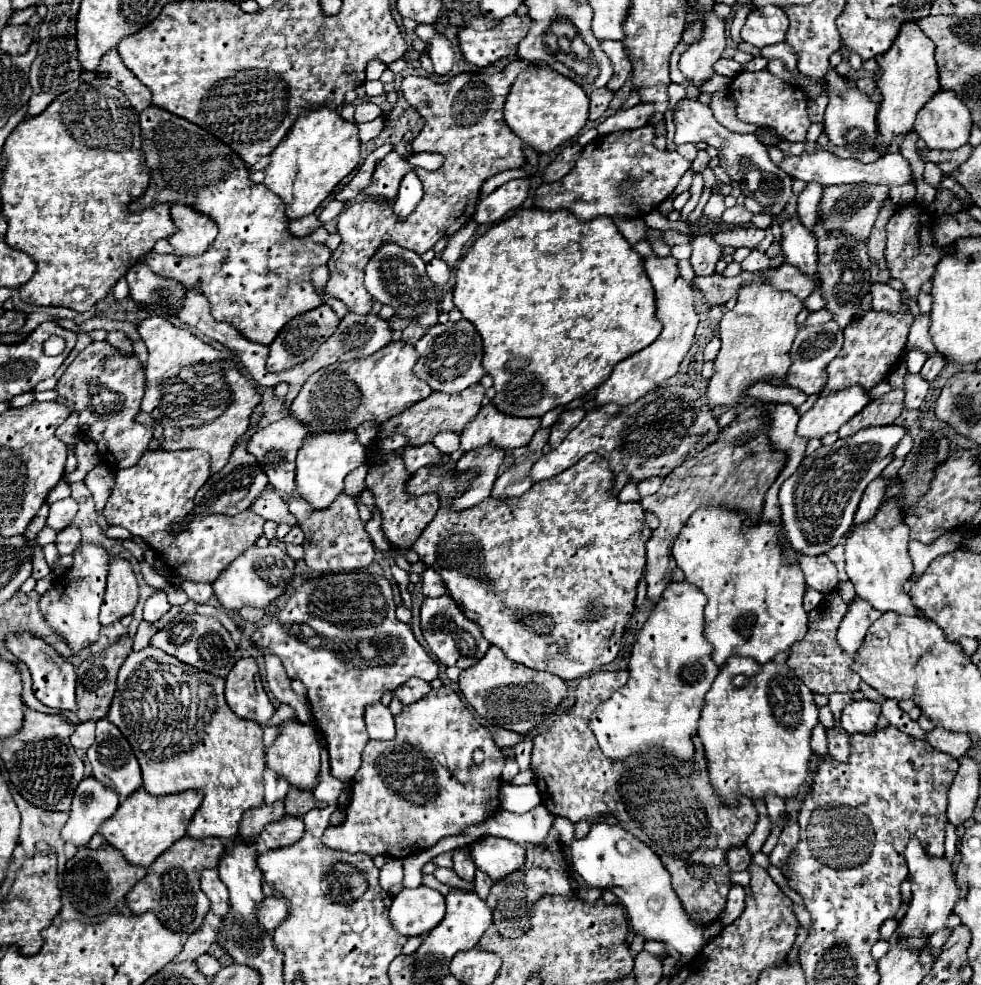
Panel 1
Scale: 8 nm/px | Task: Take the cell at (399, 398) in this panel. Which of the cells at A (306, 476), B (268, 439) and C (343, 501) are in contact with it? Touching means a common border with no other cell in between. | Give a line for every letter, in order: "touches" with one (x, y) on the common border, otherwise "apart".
A: touches (331, 432)
B: touches (299, 421)
C: apart

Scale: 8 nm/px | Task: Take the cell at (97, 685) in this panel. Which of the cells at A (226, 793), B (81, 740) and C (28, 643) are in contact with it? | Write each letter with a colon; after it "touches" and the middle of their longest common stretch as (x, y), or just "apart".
A: touches (116, 682)
B: touches (87, 720)
C: touches (75, 688)

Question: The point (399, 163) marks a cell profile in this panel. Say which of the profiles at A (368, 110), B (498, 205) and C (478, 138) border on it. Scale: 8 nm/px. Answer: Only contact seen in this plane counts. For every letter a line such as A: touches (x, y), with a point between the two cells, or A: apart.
A: apart
B: apart
C: touches (384, 200)

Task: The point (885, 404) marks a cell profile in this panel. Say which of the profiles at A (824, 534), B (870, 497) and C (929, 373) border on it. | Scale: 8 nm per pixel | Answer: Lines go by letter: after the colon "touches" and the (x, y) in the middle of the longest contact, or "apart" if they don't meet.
A: touches (867, 428)
B: apart
C: apart

